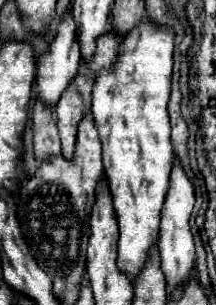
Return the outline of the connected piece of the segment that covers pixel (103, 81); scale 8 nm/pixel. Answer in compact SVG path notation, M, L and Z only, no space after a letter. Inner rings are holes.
M142 20L136 30L132 30L120 50L118 60L112 70L102 70L96 78L92 116L102 142L102 160L106 182L114 198L114 212L120 228L118 240L118 270L136 278L148 262L150 250L160 240L160 210L164 208L164 198L168 192L170 170L174 166L174 152L170 146L170 120L168 120L168 98L170 98L170 76L172 76L172 50L174 50L174 32Z

